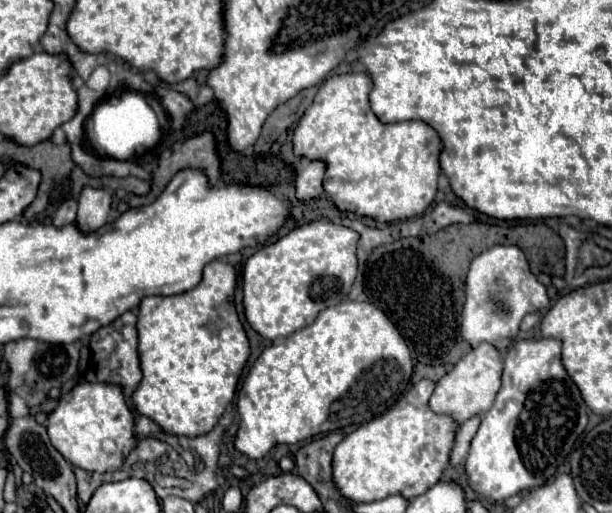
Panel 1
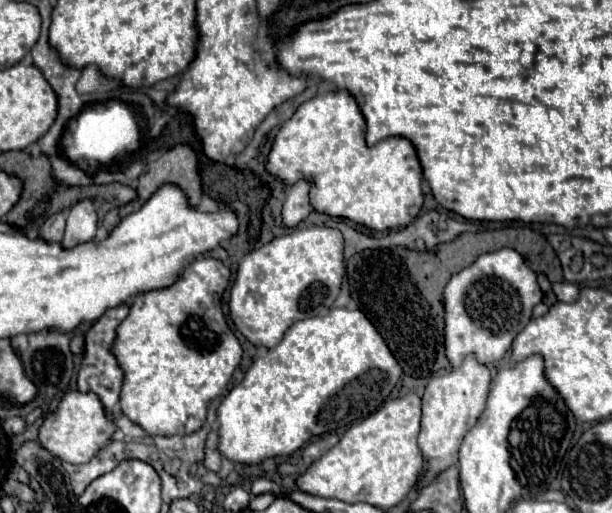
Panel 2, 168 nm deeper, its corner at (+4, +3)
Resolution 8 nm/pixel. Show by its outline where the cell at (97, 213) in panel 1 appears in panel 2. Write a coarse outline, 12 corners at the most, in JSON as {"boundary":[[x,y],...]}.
{"boundary":[[94,202],[70,206],[62,246],[92,240],[96,234]]}

